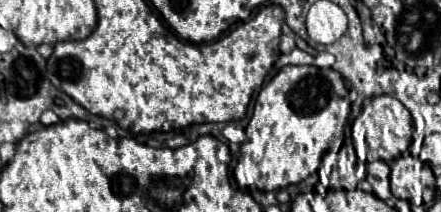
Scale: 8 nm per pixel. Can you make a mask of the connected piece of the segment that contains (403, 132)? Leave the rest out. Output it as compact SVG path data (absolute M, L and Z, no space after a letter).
M395 96L371 98L371 102L361 112L361 122L367 130L367 146L373 160L391 162L393 158L397 158L397 154L403 154L411 144L411 132L413 132L411 114Z

